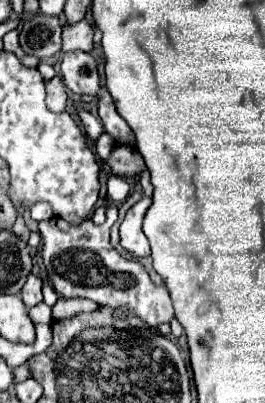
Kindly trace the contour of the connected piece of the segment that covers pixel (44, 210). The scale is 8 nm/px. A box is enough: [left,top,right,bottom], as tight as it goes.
[31,202,53,222]

